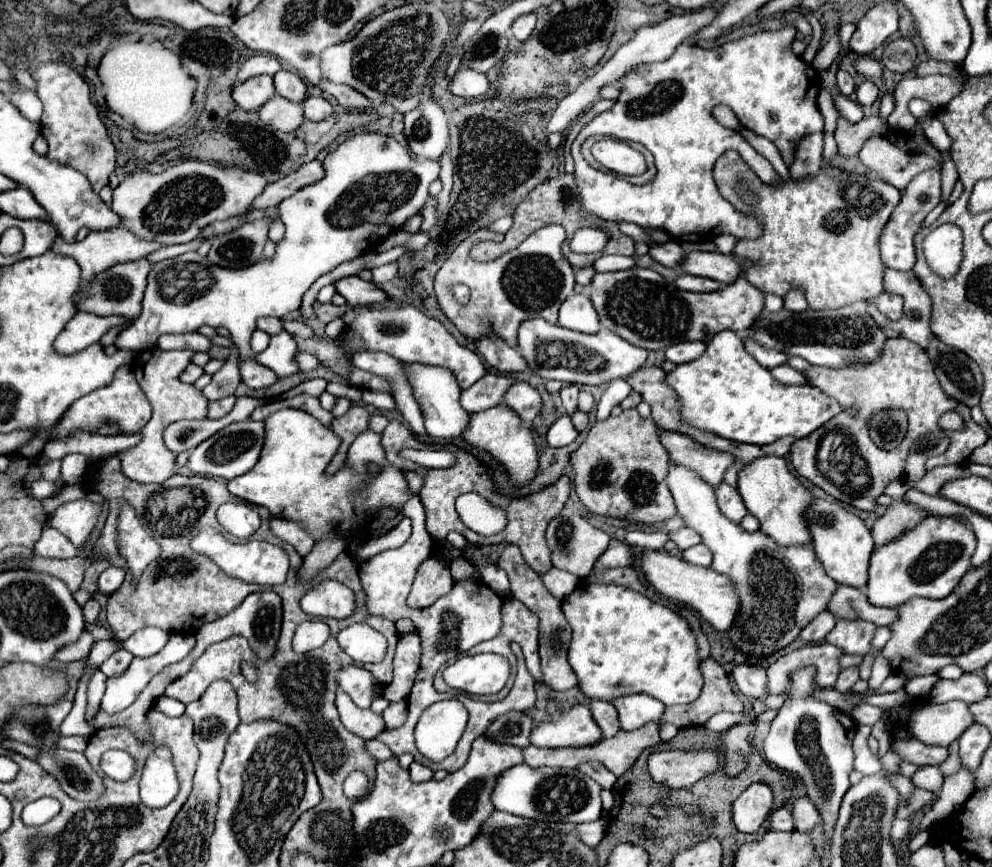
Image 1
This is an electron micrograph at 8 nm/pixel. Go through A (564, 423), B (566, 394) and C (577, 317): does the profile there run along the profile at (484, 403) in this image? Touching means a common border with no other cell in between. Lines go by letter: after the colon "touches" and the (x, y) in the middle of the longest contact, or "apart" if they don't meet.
A: apart
B: apart
C: apart

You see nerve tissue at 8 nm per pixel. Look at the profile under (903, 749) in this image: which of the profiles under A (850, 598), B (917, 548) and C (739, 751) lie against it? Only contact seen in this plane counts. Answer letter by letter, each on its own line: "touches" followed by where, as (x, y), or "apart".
A: apart
B: apart
C: apart

